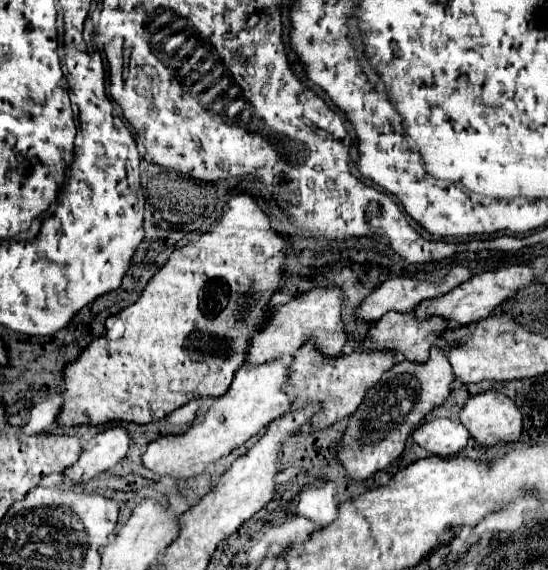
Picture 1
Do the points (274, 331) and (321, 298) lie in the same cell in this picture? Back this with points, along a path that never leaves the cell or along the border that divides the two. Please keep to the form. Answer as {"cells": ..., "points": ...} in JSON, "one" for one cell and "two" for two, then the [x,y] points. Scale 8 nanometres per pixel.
{"cells":"one","points":[[297,312]]}

